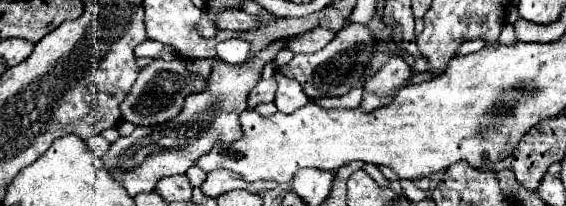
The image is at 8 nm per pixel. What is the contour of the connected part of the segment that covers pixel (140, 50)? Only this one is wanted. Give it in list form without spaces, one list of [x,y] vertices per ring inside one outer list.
[[[145,40],[143,44],[139,44],[135,48],[135,54],[137,56],[147,56],[147,58],[157,58],[163,50],[163,44],[161,42],[155,42],[155,40]]]

